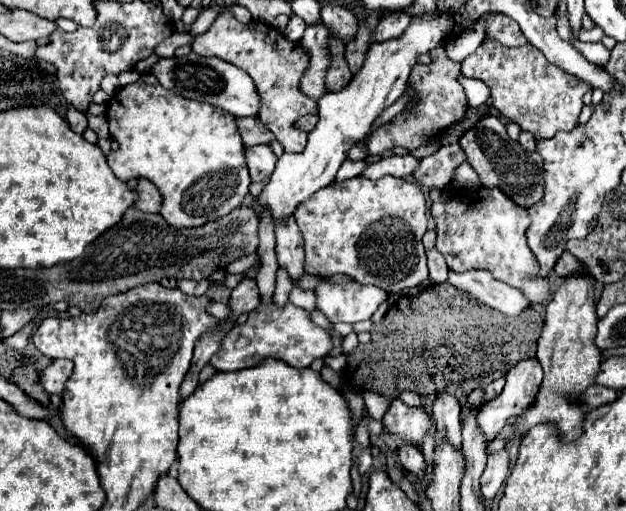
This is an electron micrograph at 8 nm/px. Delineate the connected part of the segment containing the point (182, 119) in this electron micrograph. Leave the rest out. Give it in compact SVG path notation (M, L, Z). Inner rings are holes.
M143 73L139 81L119 89L107 103L107 121L109 121L109 135L119 143L119 149L107 155L109 167L117 177L145 177L157 185L163 195L161 215L173 227L201 227L209 221L225 217L235 207L239 207L247 195L247 187L251 181L263 181L271 177L277 155L269 145L255 145L247 147L235 127L235 117L215 109L207 103L199 103L193 99L177 97L175 93L163 89L153 73Z

